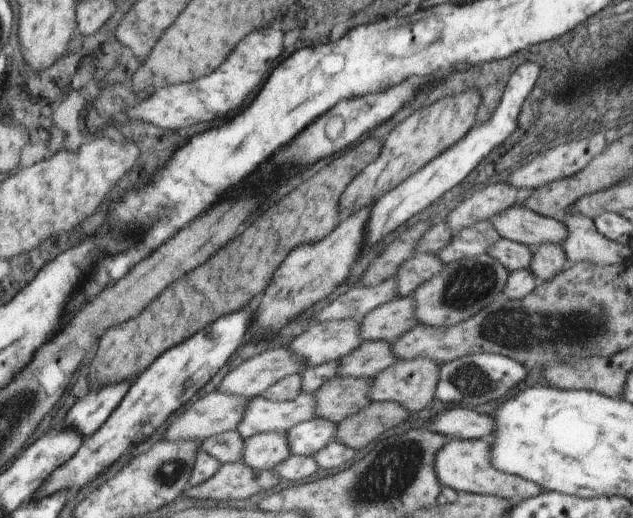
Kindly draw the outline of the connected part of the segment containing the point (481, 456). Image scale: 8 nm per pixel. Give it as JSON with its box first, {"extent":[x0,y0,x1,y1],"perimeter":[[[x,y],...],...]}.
{"extent":[434,436,543,502],"perimeter":[[[492,436],[475,440],[450,439],[434,458],[434,470],[442,487],[458,492],[502,496],[513,502],[533,498],[542,494],[543,488],[534,482],[502,472],[492,465]]]}

